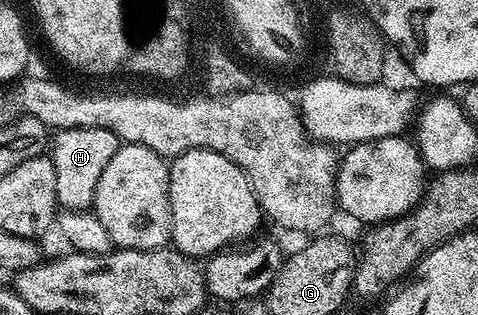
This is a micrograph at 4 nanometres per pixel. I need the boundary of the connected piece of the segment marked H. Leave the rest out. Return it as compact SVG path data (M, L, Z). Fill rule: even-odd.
M69 128L58 131L49 142L49 157L57 176L56 203L65 210L91 210L95 205L97 180L101 180L105 164L113 160L120 145L119 138L113 136L113 132L105 132L105 128Z

